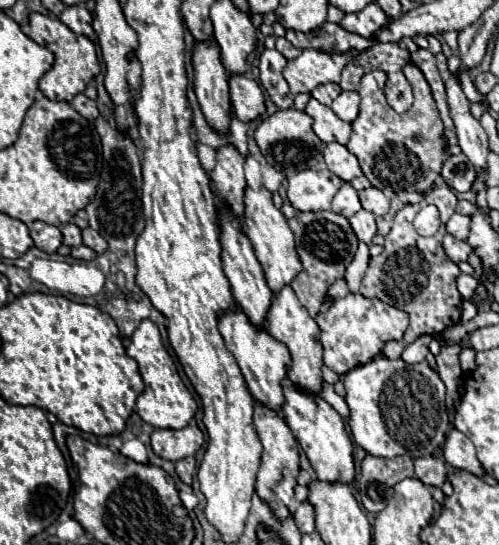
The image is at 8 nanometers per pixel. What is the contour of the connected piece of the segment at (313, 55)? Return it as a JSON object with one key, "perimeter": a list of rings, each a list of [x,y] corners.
{"perimeter":[[[305,49],[297,59],[287,61],[283,77],[293,95],[311,93],[311,89],[321,83],[339,83],[341,69],[349,63],[351,55],[353,53],[329,55],[315,49]]]}

